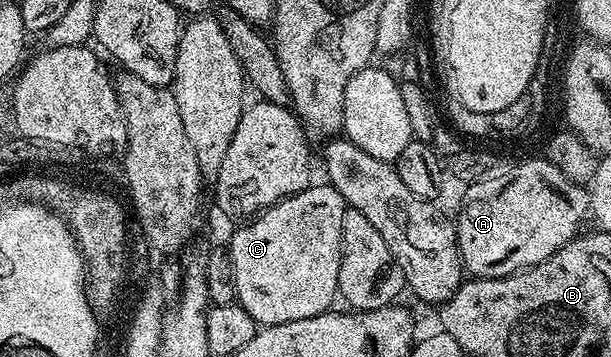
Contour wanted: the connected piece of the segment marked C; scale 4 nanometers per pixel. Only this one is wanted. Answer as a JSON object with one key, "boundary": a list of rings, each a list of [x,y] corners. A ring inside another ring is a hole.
{"boundary":[[[312,183],[300,193],[286,197],[275,205],[252,216],[231,237],[229,252],[233,263],[235,299],[253,315],[256,326],[293,323],[293,319],[309,319],[332,308],[339,292],[341,267],[341,219],[345,219],[348,205],[330,183]]]}

